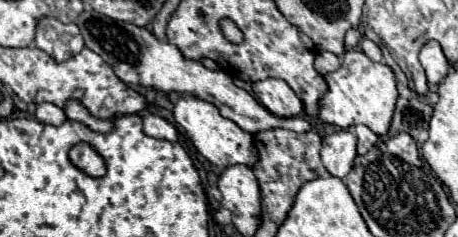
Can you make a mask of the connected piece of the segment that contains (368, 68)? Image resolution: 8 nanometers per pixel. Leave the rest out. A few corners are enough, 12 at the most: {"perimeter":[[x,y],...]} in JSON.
{"perimeter":[[349,50],[325,76],[319,118],[387,136],[397,80]]}

